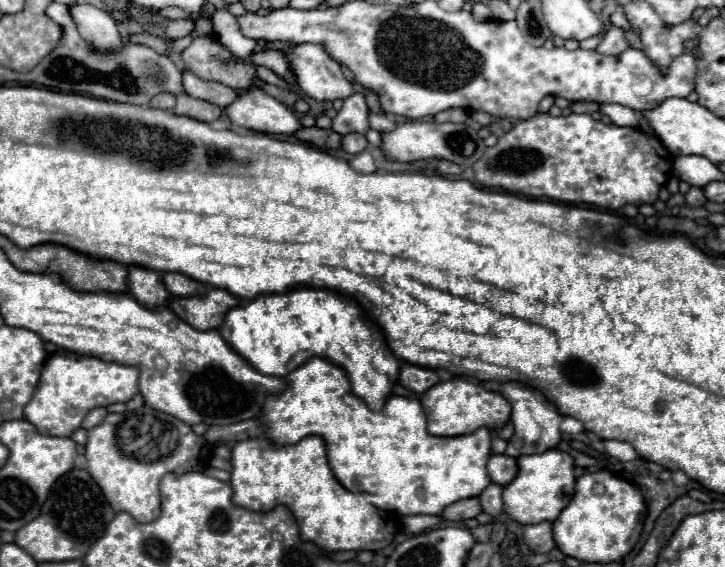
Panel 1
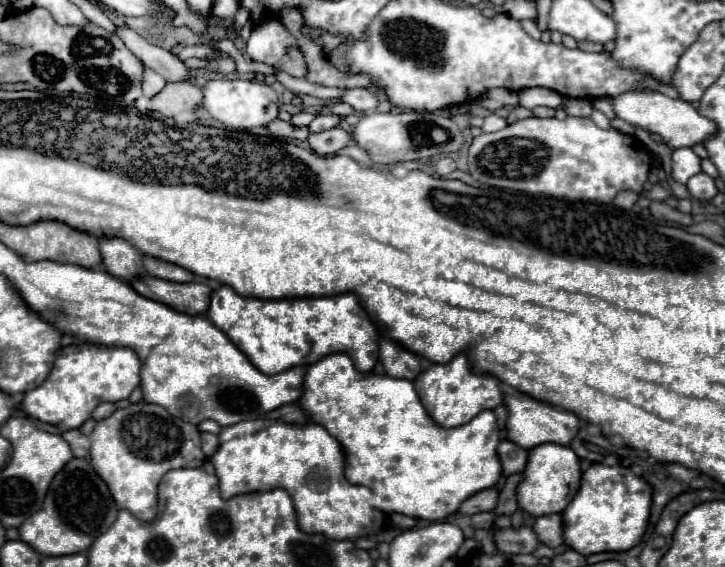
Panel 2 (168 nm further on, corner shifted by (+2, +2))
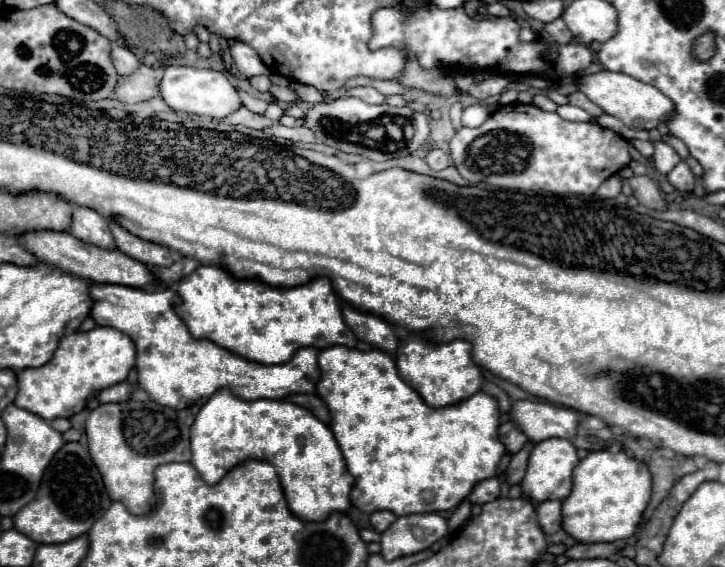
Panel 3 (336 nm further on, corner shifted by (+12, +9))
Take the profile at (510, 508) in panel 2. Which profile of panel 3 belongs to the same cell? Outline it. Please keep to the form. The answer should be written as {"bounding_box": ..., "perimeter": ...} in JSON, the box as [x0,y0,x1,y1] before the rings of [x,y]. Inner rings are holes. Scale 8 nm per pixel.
{"bounding_box":[506,442,532,484],"perimeter":[[[528,442],[518,454],[512,456],[510,464],[508,464],[508,470],[506,470],[506,480],[508,484],[518,484],[522,478],[524,478],[524,472],[526,472],[526,466],[528,466],[528,456],[530,456],[530,450],[532,450],[532,442]]]}

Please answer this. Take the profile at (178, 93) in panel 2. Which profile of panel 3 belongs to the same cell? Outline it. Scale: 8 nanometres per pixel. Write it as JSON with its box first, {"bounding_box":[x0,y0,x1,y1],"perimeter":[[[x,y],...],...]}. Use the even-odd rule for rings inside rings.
{"bounding_box":[116,66,164,104],"perimeter":[[[140,66],[132,76],[120,76],[120,84],[116,86],[116,98],[126,104],[158,98],[160,96],[158,84],[162,76],[164,76],[162,68]]]}

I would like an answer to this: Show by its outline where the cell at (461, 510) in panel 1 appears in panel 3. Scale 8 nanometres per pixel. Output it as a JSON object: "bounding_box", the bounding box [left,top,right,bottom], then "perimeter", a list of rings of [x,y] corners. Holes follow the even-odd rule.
{"bounding_box":[468,478,500,506],"perimeter":[[[488,478],[488,480],[482,480],[482,482],[478,482],[474,486],[474,490],[470,492],[468,500],[472,504],[480,504],[482,506],[486,502],[496,500],[498,496],[500,496],[500,482],[498,482],[498,478]]]}

